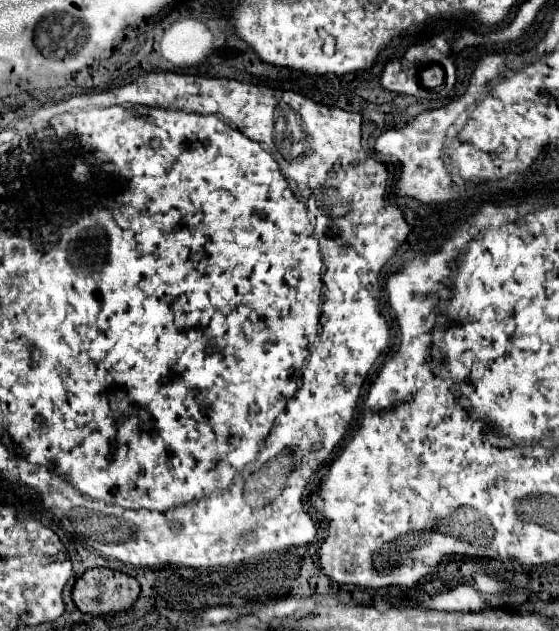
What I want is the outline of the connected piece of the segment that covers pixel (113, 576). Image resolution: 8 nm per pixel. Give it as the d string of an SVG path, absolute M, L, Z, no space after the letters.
M89 569L77 579L73 601L79 611L101 615L129 609L139 593L141 587L135 577L113 569Z

